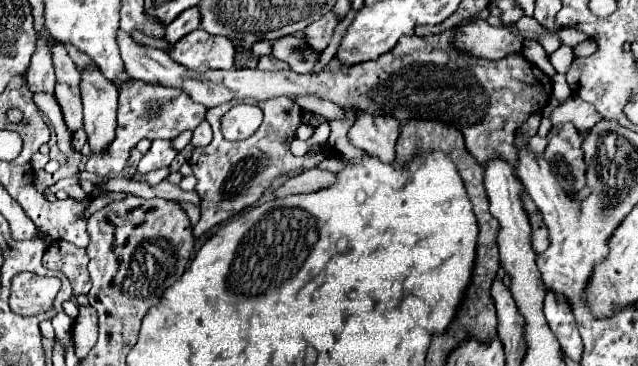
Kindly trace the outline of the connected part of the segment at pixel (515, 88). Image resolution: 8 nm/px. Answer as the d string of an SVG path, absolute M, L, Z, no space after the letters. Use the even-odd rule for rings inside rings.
M117 30L117 44L121 58L125 62L125 72L131 78L183 88L191 94L193 102L207 108L219 106L233 98L245 100L267 100L275 96L305 96L313 94L331 100L339 106L355 106L359 110L369 110L373 114L395 116L403 122L411 118L443 120L459 128L465 136L467 150L485 164L491 156L499 156L515 164L517 152L513 146L515 130L533 114L543 112L549 98L549 76L543 74L529 60L499 60L491 62L485 58L475 58L461 54L453 48L453 32L445 30L431 36L403 36L391 52L357 66L341 66L335 72L319 74L297 74L293 70L285 72L263 72L263 70L207 70L193 72L173 62L167 52L151 46L133 42L131 34Z

